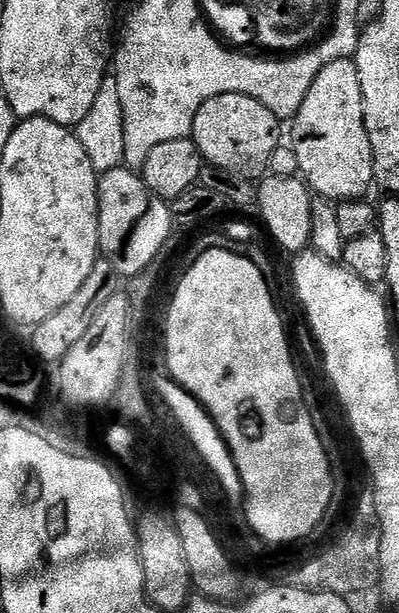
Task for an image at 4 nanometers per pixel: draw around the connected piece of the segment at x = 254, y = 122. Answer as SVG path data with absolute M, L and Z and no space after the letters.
M220 94L207 100L195 116L191 135L197 151L208 165L231 173L248 176L264 175L277 146L282 145L282 119L259 100L242 94Z

